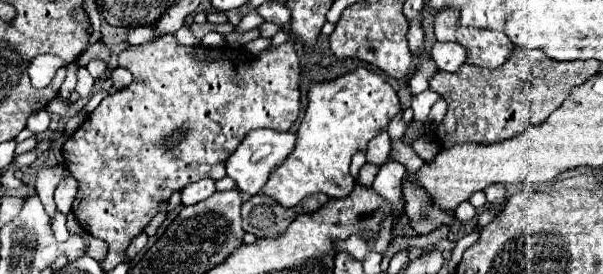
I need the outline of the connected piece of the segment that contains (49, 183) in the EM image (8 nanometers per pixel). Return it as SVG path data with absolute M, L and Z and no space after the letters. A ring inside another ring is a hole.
M55 165L55 167L43 167L43 169L39 169L37 179L35 179L37 195L39 195L45 211L49 211L51 217L53 217L53 213L55 213L53 191L55 191L55 187L59 185L59 181L63 181L63 177L65 177L65 169L63 169L61 165Z

